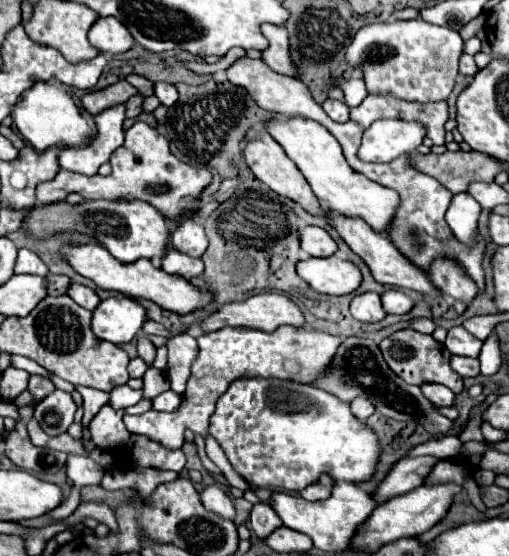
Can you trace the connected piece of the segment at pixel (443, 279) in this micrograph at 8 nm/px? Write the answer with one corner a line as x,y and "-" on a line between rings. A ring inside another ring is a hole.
442,257
442,261
434,261
434,265
430,265
430,279
442,291
442,295
460,299
466,305
478,291
474,281
462,273
462,265
458,265
454,257

